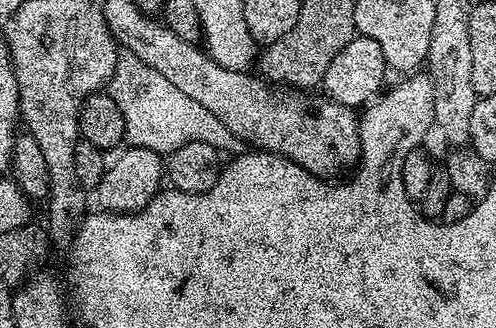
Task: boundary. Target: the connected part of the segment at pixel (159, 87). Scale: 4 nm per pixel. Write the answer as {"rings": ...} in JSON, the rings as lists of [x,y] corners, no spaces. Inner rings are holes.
{"rings":[[[126,51],[117,57],[117,68],[113,78],[107,85],[109,97],[119,106],[119,114],[123,114],[125,140],[132,147],[145,147],[160,154],[168,154],[179,150],[179,146],[187,146],[187,142],[207,142],[207,146],[216,148],[218,153],[240,154],[246,151],[247,145],[240,140],[207,106],[199,106],[195,98],[187,98],[183,90],[179,90],[159,70],[151,70],[147,62],[135,58],[135,54]]]}

